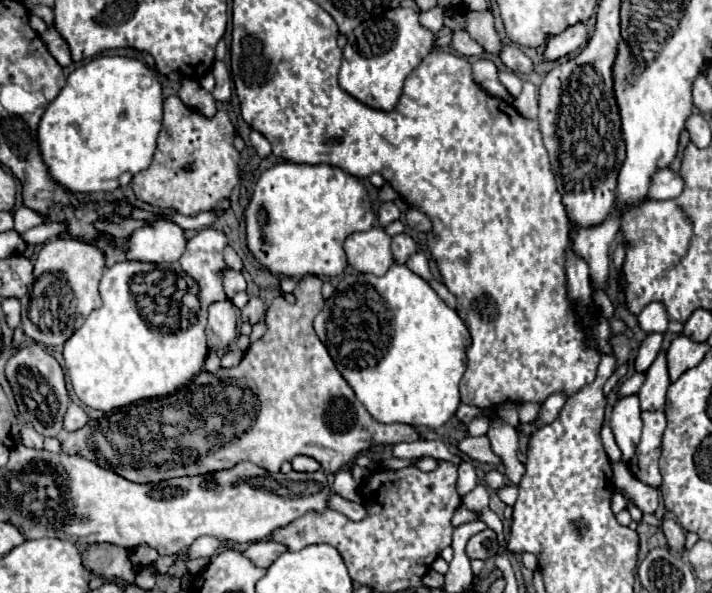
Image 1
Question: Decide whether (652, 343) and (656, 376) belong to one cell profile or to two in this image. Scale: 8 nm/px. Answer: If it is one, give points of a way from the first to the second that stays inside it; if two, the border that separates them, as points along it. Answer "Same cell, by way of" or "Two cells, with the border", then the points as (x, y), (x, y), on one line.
Two cells, with the border (646, 373), (650, 369), (650, 366), (654, 363), (654, 360), (656, 360), (656, 358), (658, 357), (658, 354), (663, 349)

